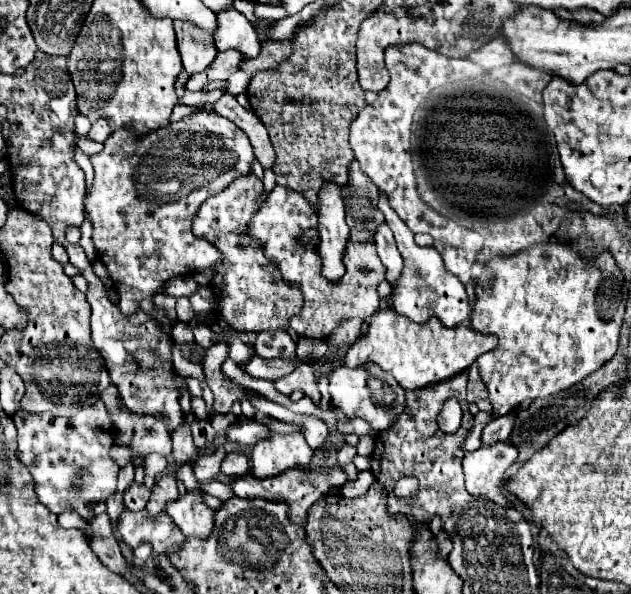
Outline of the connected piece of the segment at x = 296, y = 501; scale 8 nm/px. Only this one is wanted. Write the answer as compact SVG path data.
M331 466L329 470L291 470L291 472L283 472L283 476L271 476L267 480L255 480L251 478L249 474L245 476L231 476L231 490L235 492L235 496L241 496L241 498L269 498L273 502L285 502L289 504L289 518L291 522L295 524L303 524L305 520L305 514L309 510L309 506L319 500L323 496L323 492L331 492L333 484L343 484L347 482L347 474L343 472L341 466Z

